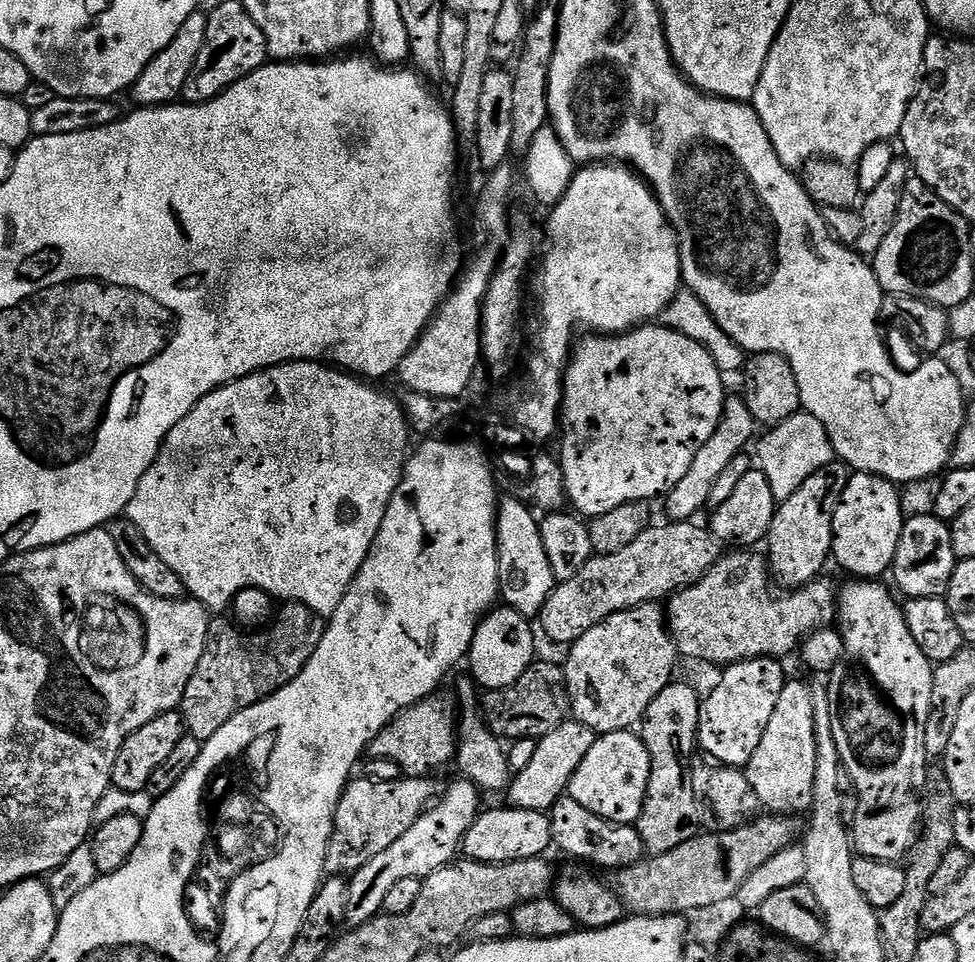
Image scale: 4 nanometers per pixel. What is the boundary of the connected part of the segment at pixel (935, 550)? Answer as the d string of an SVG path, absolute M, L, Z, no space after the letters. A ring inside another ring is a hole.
M934 514L928 516L909 515L902 526L902 538L898 538L898 550L892 559L890 576L896 579L895 587L905 592L905 597L947 597L950 578L958 563L954 554L952 529L949 521L939 520Z

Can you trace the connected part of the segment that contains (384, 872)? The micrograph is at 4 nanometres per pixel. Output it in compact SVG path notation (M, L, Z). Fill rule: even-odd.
M456 778L445 792L443 789L439 799L420 815L418 822L414 822L414 826L410 826L410 830L406 830L406 834L402 834L402 838L398 838L394 846L390 846L390 850L382 850L378 858L370 858L366 866L351 873L346 902L347 923L352 926L364 924L381 915L386 894L398 881L405 878L423 878L434 874L434 870L442 870L447 864L453 863L461 855L470 826L482 811L480 796L482 797L481 789L475 784Z

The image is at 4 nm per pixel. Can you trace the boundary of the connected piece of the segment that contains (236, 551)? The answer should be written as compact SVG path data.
M292 360L289 364L276 364L272 368L261 368L233 384L215 388L196 403L194 410L190 410L190 414L186 414L174 430L170 430L156 461L150 470L146 470L134 498L129 502L126 516L134 522L134 526L138 526L138 530L142 530L142 534L146 534L146 542L154 546L158 558L162 558L162 562L166 562L166 566L182 578L191 599L199 600L209 610L227 609L242 590L260 588L273 598L281 596L281 601L305 604L325 618L332 617L334 610L338 610L342 598L346 598L346 590L350 590L362 562L366 562L370 554L394 490L404 475L406 453L409 451L410 425L401 401L360 380L363 379L324 362Z

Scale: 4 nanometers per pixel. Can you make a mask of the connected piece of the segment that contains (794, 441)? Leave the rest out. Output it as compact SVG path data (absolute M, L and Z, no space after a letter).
M806 411L795 412L786 422L769 427L764 437L761 435L760 440L760 460L758 456L758 467L761 472L770 478L770 488L774 490L774 496L778 502L789 500L792 495L810 478L810 474L818 474L822 466L831 464L834 459L832 451L832 439L818 422Z

